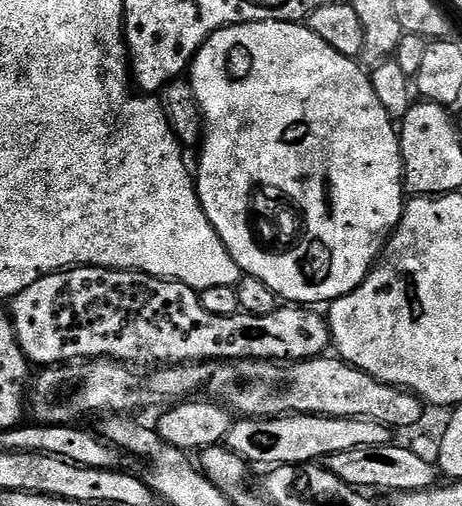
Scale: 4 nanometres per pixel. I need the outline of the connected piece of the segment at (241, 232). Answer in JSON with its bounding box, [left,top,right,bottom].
[187,23,407,305]

